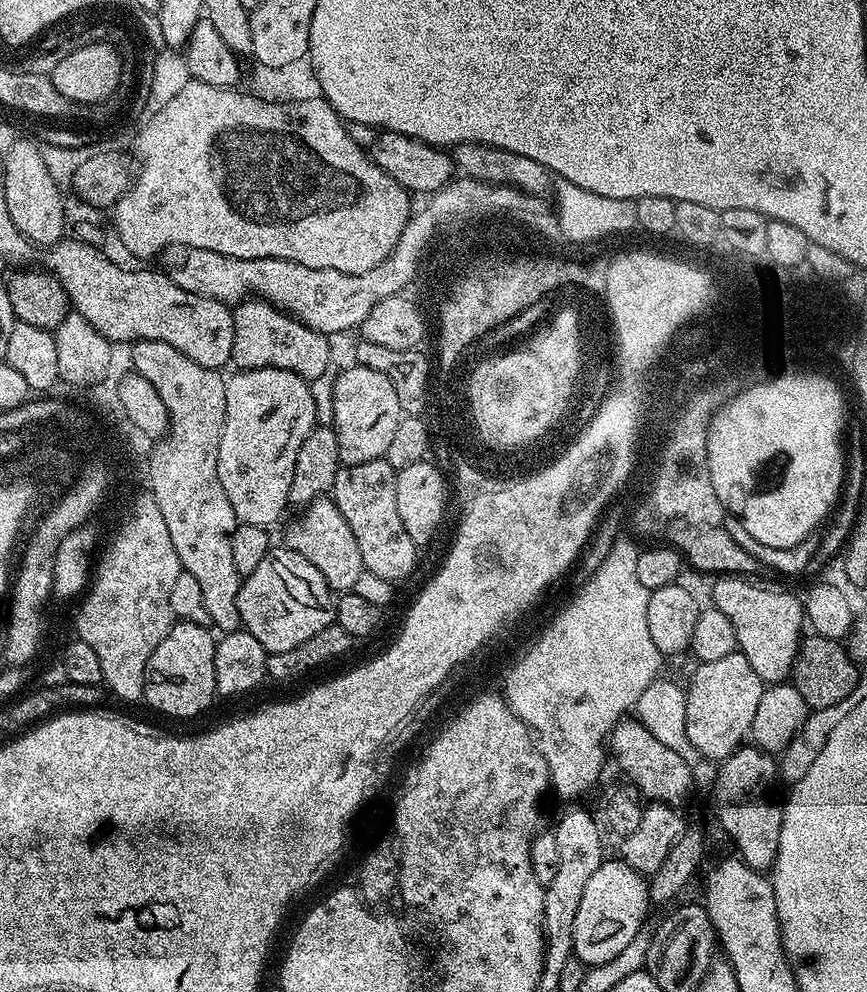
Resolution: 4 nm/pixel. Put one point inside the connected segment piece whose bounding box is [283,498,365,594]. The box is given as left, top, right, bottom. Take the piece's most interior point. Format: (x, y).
(320, 534)

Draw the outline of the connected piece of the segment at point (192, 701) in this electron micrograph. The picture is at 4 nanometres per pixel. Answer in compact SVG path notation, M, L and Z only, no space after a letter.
M181 620L173 623L172 629L166 634L166 638L162 638L162 642L158 642L158 646L154 650L154 654L150 654L150 662L146 666L146 674L144 675L144 700L152 708L157 708L160 712L165 712L168 716L196 716L199 712L204 712L212 704L212 699L217 699L216 679L214 678L214 654L216 653L217 637L205 625L195 624L189 620Z

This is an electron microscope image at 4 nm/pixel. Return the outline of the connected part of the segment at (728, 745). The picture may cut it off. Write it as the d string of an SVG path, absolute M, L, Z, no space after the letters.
M735 650L714 662L697 663L692 681L686 684L685 728L686 737L706 761L719 762L745 743L754 722L754 710L766 687L754 674L750 662Z

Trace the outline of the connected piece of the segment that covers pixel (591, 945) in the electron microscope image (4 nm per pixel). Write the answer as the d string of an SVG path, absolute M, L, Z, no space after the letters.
M605 858L582 893L582 903L574 917L574 955L585 966L609 962L617 958L633 941L639 928L649 919L649 881L635 872L624 860Z

